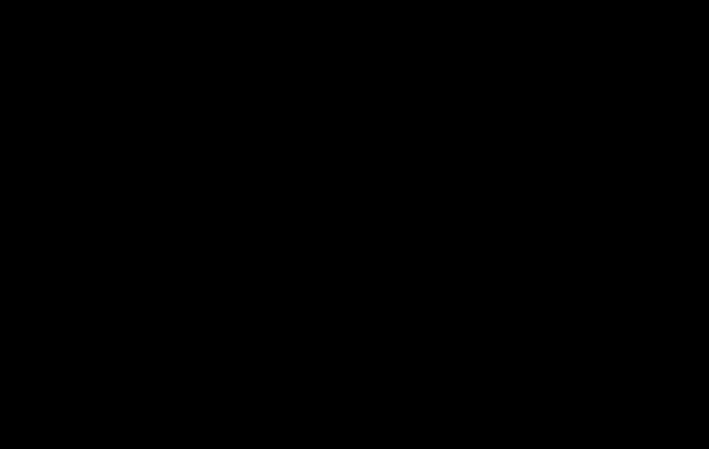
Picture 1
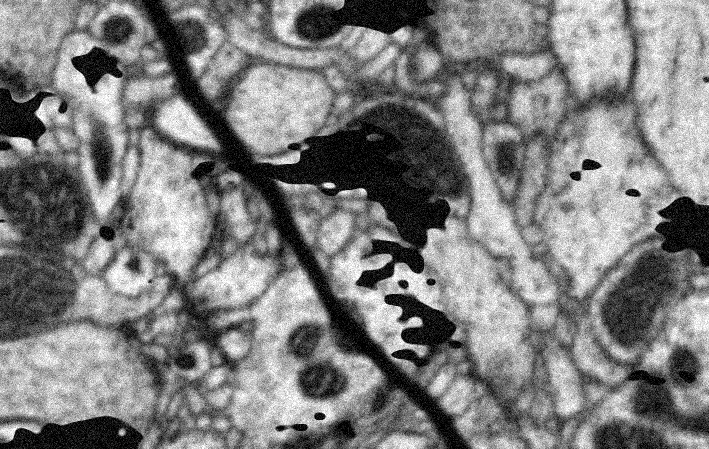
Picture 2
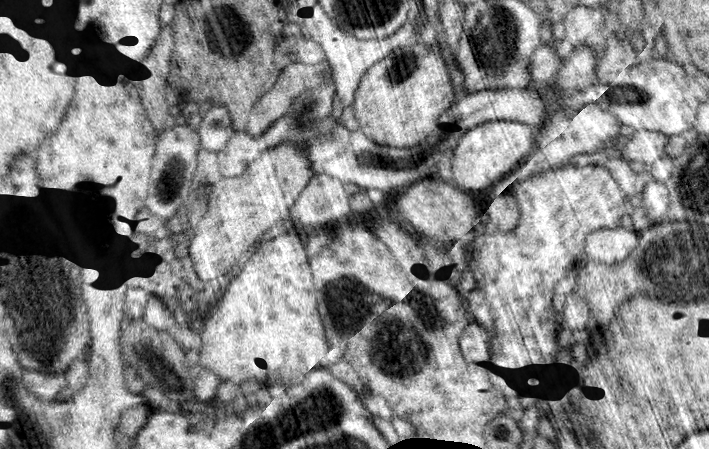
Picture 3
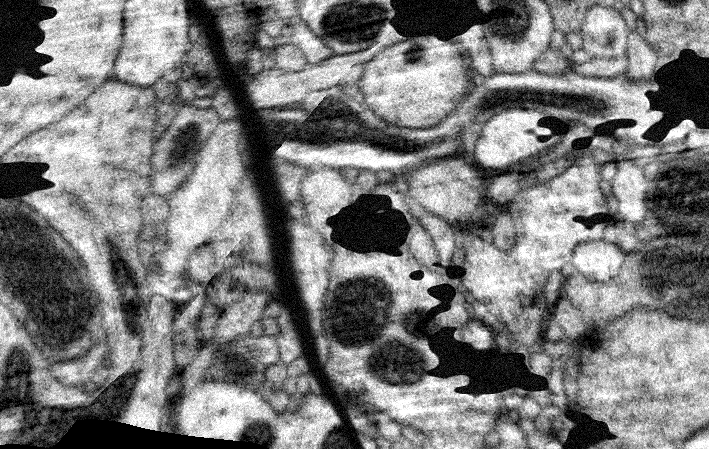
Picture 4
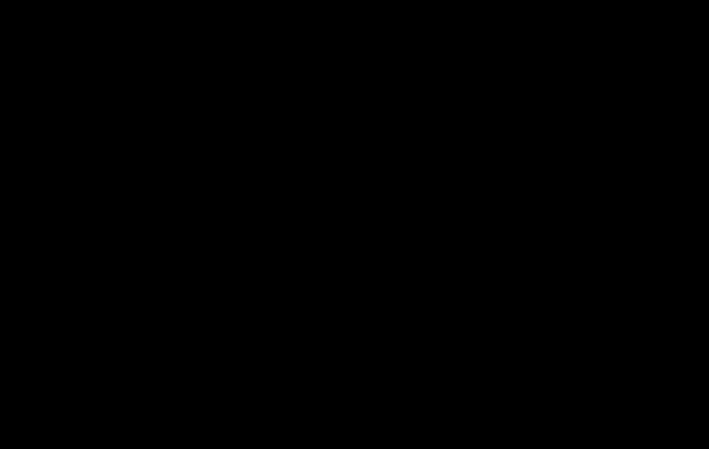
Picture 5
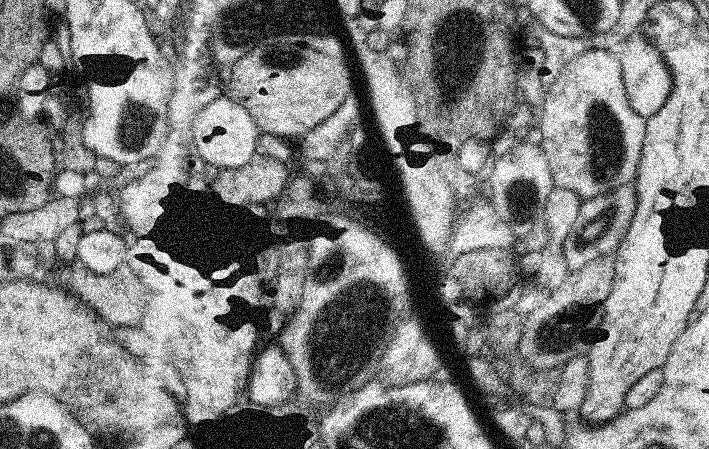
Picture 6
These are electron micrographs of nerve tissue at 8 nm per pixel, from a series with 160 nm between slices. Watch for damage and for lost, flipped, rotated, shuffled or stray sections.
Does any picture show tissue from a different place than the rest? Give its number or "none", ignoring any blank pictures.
none

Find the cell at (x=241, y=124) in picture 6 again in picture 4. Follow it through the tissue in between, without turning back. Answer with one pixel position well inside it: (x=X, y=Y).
(x=510, y=138)

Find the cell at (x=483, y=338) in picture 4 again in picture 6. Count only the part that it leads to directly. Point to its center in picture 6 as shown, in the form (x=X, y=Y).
(x=271, y=380)

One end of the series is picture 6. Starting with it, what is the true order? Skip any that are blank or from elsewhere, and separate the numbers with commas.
6, 3, 4, 2

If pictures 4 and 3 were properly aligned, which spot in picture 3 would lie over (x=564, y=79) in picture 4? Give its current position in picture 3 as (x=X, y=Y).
(x=549, y=88)

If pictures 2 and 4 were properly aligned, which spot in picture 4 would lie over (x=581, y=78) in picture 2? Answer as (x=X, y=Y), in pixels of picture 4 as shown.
(x=145, y=84)

